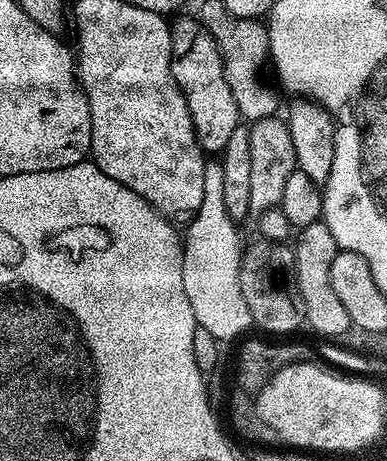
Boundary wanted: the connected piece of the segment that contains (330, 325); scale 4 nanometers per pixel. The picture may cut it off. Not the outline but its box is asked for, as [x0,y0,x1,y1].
[292,220,351,339]

